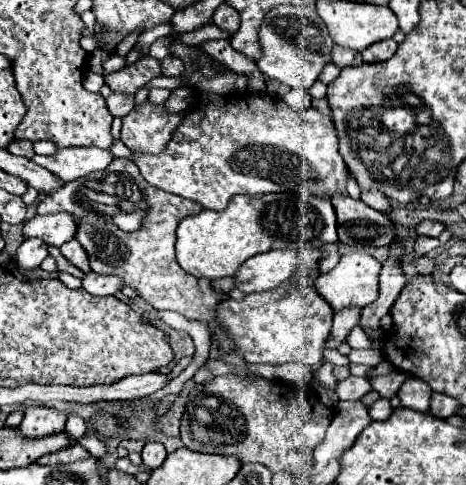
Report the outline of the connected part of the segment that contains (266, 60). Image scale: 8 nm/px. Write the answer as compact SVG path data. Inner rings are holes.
M275 5L267 15L259 31L261 59L259 71L269 77L287 83L293 89L309 91L317 81L323 65L331 61L333 39L327 33L323 19L317 15L315 5Z

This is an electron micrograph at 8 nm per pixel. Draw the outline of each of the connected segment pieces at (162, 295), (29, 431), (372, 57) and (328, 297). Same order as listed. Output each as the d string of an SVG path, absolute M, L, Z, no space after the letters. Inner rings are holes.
M115 159L107 169L125 169L133 179L137 179L139 189L145 193L147 203L149 203L149 217L147 217L145 225L139 231L125 233L115 223L111 223L109 217L97 213L91 205L87 205L87 199L89 199L89 193L87 193L89 181L105 179L105 175L107 175L105 169L103 171L95 171L91 175L85 175L81 179L65 183L59 191L55 191L53 195L47 195L45 201L37 205L37 211L41 215L55 213L55 211L69 211L69 213L73 213L79 219L77 241L83 245L83 249L89 255L91 271L101 273L101 275L123 277L123 283L127 287L135 289L137 295L145 303L149 303L151 307L155 307L157 311L169 309L169 311L181 313L183 317L187 317L191 321L207 323L209 333L211 333L211 343L219 347L219 359L225 361L225 363L229 363L229 365L237 365L239 367L237 377L241 377L241 379L259 379L259 375L253 375L253 373L247 371L249 363L237 353L237 347L235 347L233 339L229 337L229 333L225 331L225 327L219 325L219 321L217 321L217 305L221 305L221 301L225 301L225 293L217 291L211 285L213 281L197 279L197 277L185 273L181 269L181 265L177 263L177 253L175 253L175 229L177 229L177 223L183 217L187 217L187 215L195 215L203 207L197 205L195 201L181 199L181 197L165 193L165 191L161 191L157 187L151 187L147 181L143 181L139 177L139 173L137 173L139 169L131 161ZM123 247L125 247L125 255L123 255Z
M37 405L37 407L25 409L25 417L19 429L25 437L45 437L45 435L63 431L65 421L67 421L67 415L61 409Z
M393 39L389 41L379 41L377 45L369 45L369 49L361 51L361 57L365 63L373 63L373 61L387 61L397 49L397 43Z
M345 253L329 273L315 279L315 289L335 311L345 307L365 307L379 295L379 271L381 263L375 257L367 253Z

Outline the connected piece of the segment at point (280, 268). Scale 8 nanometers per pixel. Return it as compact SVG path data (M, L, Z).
M277 249L251 257L235 273L237 289L245 293L257 293L279 287L295 273L297 255L299 251L293 249Z

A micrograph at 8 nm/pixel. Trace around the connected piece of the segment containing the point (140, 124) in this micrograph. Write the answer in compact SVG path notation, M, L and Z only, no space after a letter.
M147 101L143 107L135 107L123 117L121 141L135 151L159 153L171 139L171 133L181 119L183 113L171 115L163 109L163 105L151 105Z

